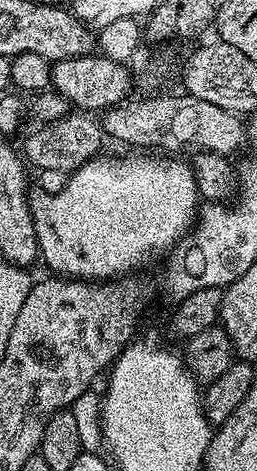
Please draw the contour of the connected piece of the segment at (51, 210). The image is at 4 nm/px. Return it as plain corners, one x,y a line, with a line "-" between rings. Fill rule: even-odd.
125,153
129,154
122,158
98,156
83,163
66,177
69,179
58,194
36,189
30,193
29,214
35,224
39,258
53,269
50,271
54,275
69,280
117,280
128,270
143,265
148,258
160,259
192,231
199,213
199,195
192,165
185,163
184,166
173,156

